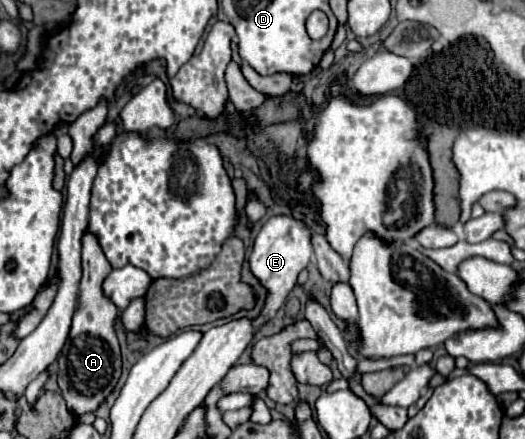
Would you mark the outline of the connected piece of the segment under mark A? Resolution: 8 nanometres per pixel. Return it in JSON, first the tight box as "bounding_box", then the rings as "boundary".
{"bounding_box":[58,230,122,416],"boundary":[[[86,230],[82,242],[82,280],[80,280],[80,302],[72,318],[70,334],[58,356],[58,386],[74,416],[94,412],[116,388],[122,374],[122,356],[116,336],[118,308],[103,294],[104,278],[112,272],[110,262],[100,250],[98,238]]]}

